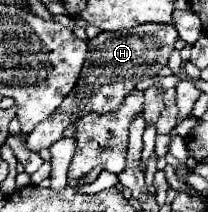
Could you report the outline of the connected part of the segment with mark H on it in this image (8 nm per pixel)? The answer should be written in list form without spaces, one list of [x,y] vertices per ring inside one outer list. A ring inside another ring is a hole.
[[[139,24],[137,28],[129,28],[125,32],[101,32],[99,36],[89,40],[89,52],[81,70],[81,76],[75,84],[75,88],[65,96],[61,106],[49,116],[49,120],[43,120],[33,128],[33,132],[27,136],[27,144],[33,152],[39,152],[41,148],[49,148],[53,142],[57,142],[63,134],[63,130],[77,122],[81,116],[89,112],[97,114],[111,114],[115,112],[125,96],[135,88],[137,82],[143,78],[153,78],[159,74],[163,66],[167,66],[169,54],[173,50],[173,44],[177,42],[179,34],[173,24]]]

